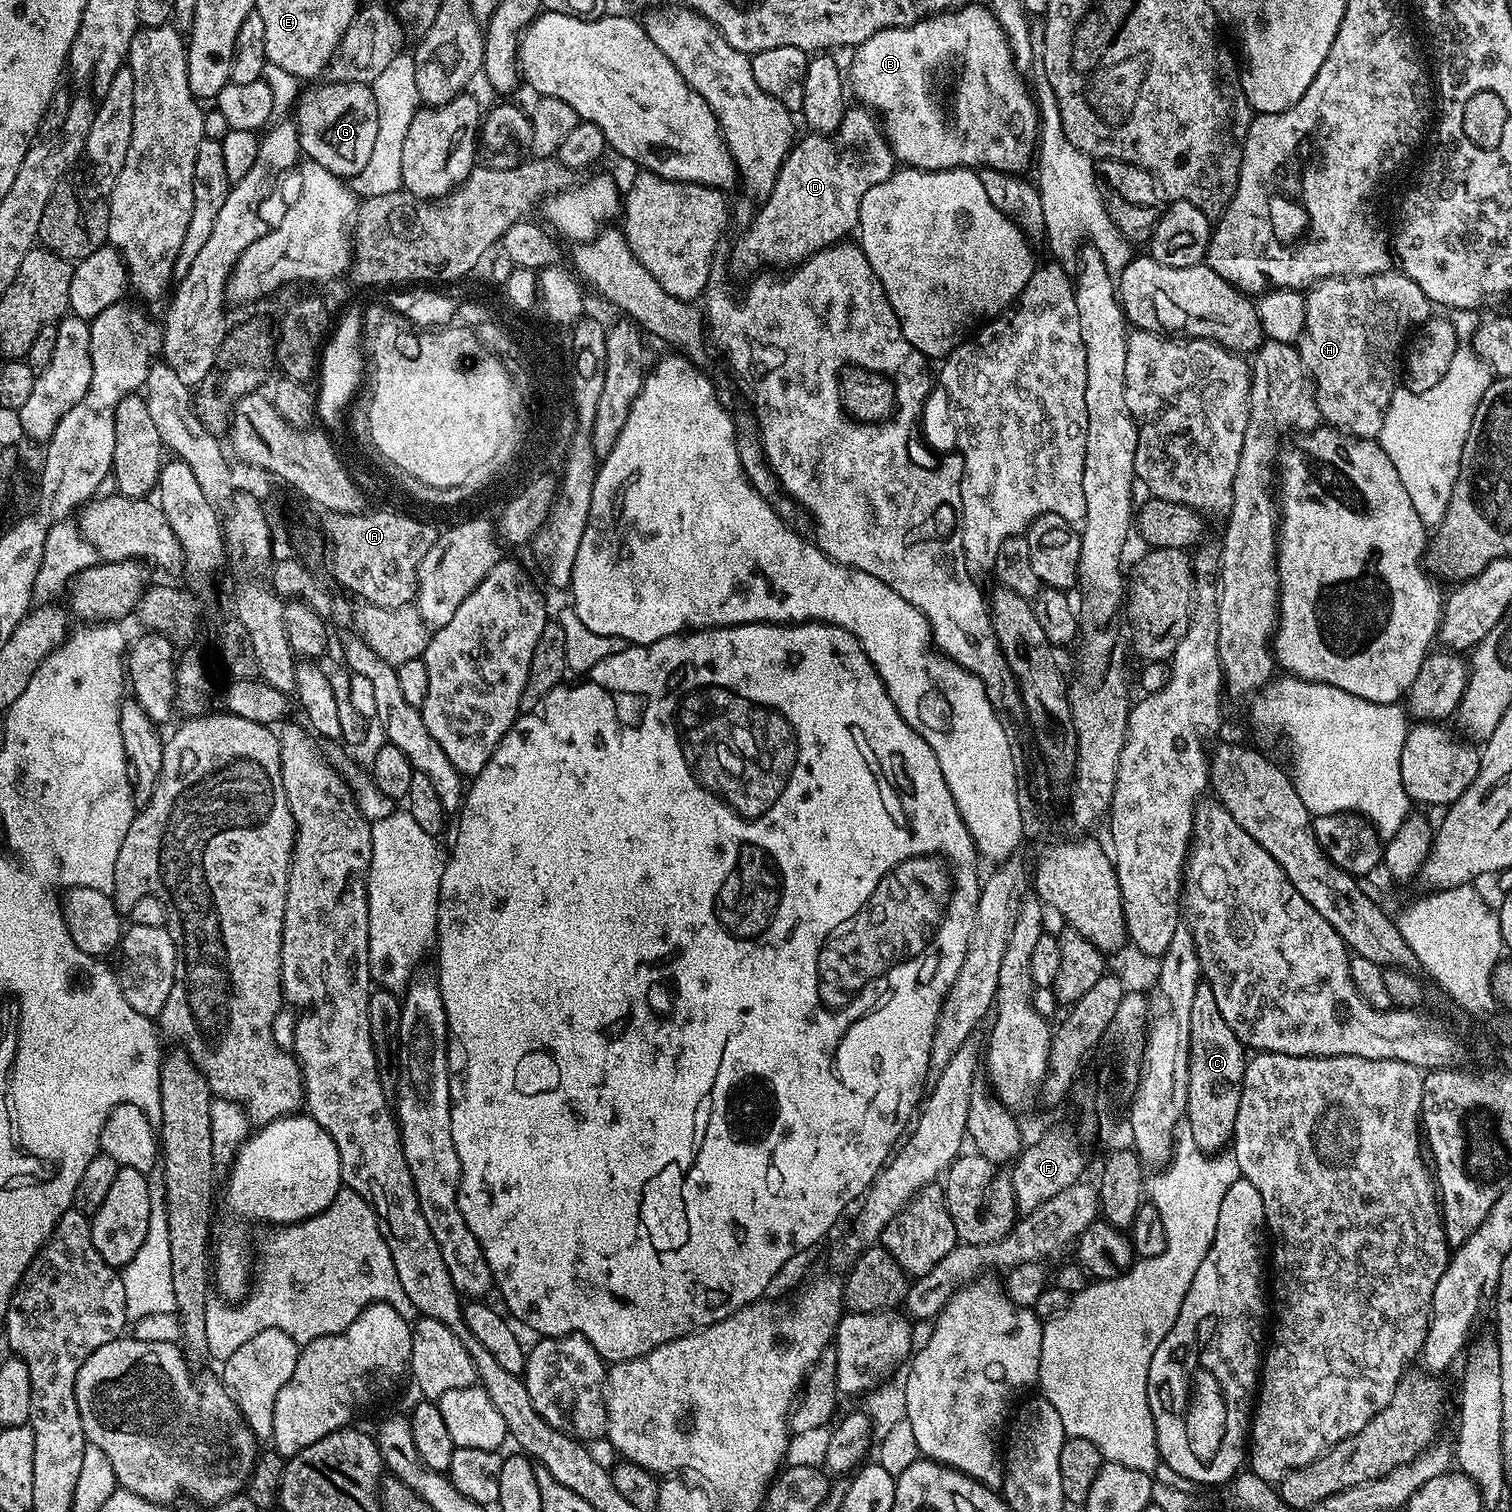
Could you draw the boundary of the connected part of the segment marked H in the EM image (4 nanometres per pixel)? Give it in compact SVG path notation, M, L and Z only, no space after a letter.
M1399 270L1369 276L1332 276L1307 289L1304 300L1305 322L1298 349L1315 385L1317 410L1321 421L1350 436L1358 436L1361 440L1379 437L1384 415L1390 406L1390 398L1398 387L1396 363L1399 360L1401 363L1402 349L1410 333L1429 319L1430 301L1426 294L1422 294L1418 282L1414 282Z

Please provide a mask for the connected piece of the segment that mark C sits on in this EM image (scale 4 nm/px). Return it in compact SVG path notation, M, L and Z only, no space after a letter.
M1201 982L1194 990L1194 1007L1190 1010L1190 1052L1188 1054L1188 1110L1186 1128L1201 1152L1219 1154L1231 1145L1238 1102L1242 1098L1245 1045L1226 1026L1214 990Z

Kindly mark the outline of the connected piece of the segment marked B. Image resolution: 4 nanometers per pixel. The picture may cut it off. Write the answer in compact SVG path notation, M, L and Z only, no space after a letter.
M970 2L964 8L954 8L951 12L938 12L934 16L926 16L917 24L911 24L905 28L883 28L878 30L878 34L866 38L866 42L855 45L852 54L852 65L849 68L847 65L846 68L851 95L853 92L860 99L857 101L878 117L884 129L884 137L892 148L892 154L901 165L921 168L927 172L946 170L947 168L971 168L973 170L993 168L1003 172L1027 173L1028 163L1031 165L1037 155L1041 117L1038 115L1038 111L1036 112L1036 104L1032 101L1032 96L1028 93L1023 78L1020 77L1023 75L1017 71L1016 62L1012 59L1012 49L1008 47L1008 35L1004 33L1000 23L996 21L991 7L984 5L983 8L976 2Z

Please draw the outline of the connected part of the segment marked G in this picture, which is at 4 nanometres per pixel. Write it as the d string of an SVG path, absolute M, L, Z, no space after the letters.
M323 83L312 86L317 88L310 89L296 108L294 123L300 135L300 151L335 176L351 178L365 168L374 151L374 138L378 138L378 102L367 84Z

